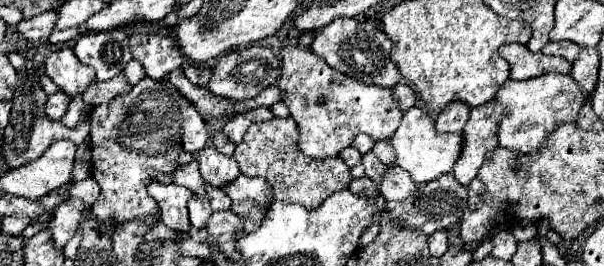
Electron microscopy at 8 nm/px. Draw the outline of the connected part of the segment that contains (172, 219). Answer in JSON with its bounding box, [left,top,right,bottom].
[149,181,193,231]

